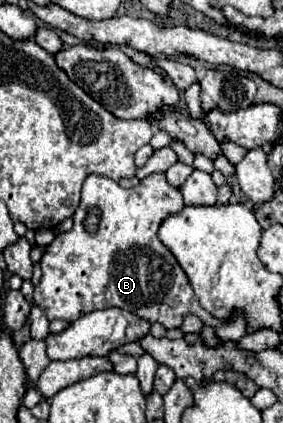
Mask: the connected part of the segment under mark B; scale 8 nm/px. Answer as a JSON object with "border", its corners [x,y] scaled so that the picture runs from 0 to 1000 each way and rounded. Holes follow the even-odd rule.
{"border":[[[314,411],[286,444],[272,501],[258,506],[258,539],[208,548],[138,619],[145,667],[117,695],[124,719],[173,757],[230,761],[258,761],[329,733],[413,723],[505,757],[562,761],[590,780],[633,775],[668,742],[703,747],[746,775],[795,766],[795,757],[760,752],[703,723],[633,619],[555,563],[569,525],[640,492],[647,463],[590,435],[583,411],[534,411],[477,444],[435,444],[378,416]],[[322,487],[350,487],[357,496],[357,530],[329,553],[293,539]]]}

